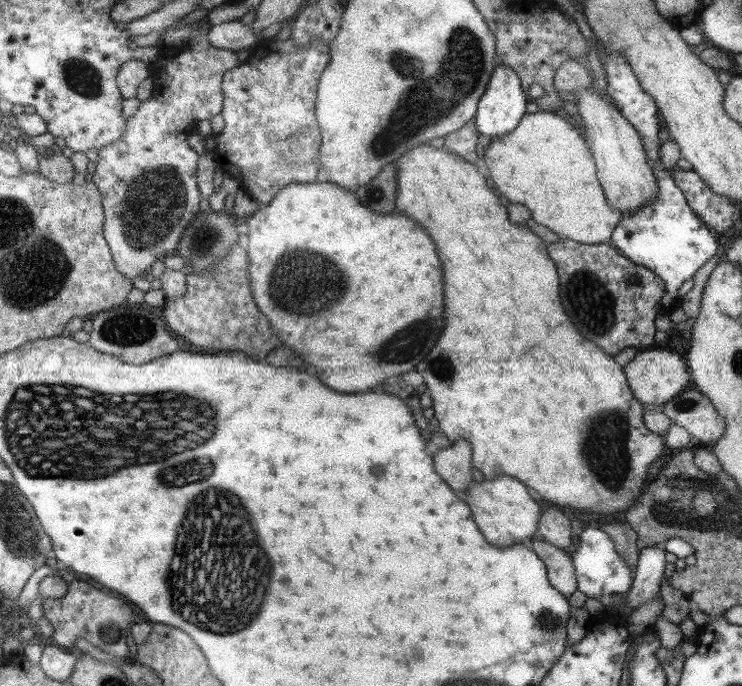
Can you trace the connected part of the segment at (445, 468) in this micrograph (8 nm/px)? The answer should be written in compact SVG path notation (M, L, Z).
M458 440L448 448L440 449L436 456L436 472L452 484L458 492L464 492L474 483L472 479L473 452L468 440Z

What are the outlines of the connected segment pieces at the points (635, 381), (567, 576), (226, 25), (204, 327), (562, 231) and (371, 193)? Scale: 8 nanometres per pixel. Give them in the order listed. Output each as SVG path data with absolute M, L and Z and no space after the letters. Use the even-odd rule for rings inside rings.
M660 348L639 350L634 359L626 364L624 372L636 400L652 406L668 403L668 400L684 391L690 382L687 362L679 354Z
M538 534L527 545L547 565L547 576L556 589L559 589L564 596L576 592L578 589L576 570L570 555L544 541Z
M240 19L211 25L208 32L210 44L232 52L240 51L242 48L255 48L260 38L252 32L252 26L242 24Z
M236 242L232 248L230 248L230 252L214 266L214 272L212 272L213 276L208 279L207 277L200 277L196 274L187 273L187 292L184 296L178 296L178 298L170 298L170 300L166 300L165 305L161 309L162 315L164 315L164 321L168 321L168 327L172 329L172 331L176 331L177 336L182 336L184 340L190 342L190 344L194 344L194 346L204 346L204 348L218 348L218 350L242 350L242 352L250 352L250 356L254 358L254 360L262 360L262 358L266 358L268 356L268 352L278 344L278 338L276 338L276 334L272 334L272 328L270 328L270 322L268 322L268 318L256 308L256 304L254 304L254 298L252 298L252 290L250 290L250 282L248 282L248 262L246 262L246 254L247 250L245 250L239 242Z
M539 110L524 115L519 126L510 134L492 138L481 162L484 162L485 170L507 202L524 204L536 222L562 238L598 245L610 242L615 228L619 226L620 211L611 208L603 185L596 180L595 156L586 146L586 141L566 119L558 118L555 112Z
M396 161L387 164L386 167L370 180L368 184L356 188L355 193L362 204L368 204L374 212L390 214L396 208L396 182L398 182L399 169Z

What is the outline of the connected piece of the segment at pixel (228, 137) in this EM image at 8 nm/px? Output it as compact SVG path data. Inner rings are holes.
M288 38L284 41L279 41L278 44L272 44L270 46L266 44L266 52L262 52L262 57L252 53L250 60L242 63L238 68L232 69L223 79L223 111L221 112L225 125L222 132L215 135L216 146L214 147L215 159L218 165L225 171L226 175L231 175L239 179L239 184L244 190L258 202L260 208L267 207L272 202L272 199L279 194L283 188L286 188L292 183L316 183L318 178L318 172L322 170L322 164L320 164L320 147L322 138L320 138L320 128L318 128L318 122L316 122L316 99L317 88L321 75L326 70L326 66L330 62L329 45L326 42L320 42L320 40L314 40L302 48L296 48L296 44L292 42L292 38Z

